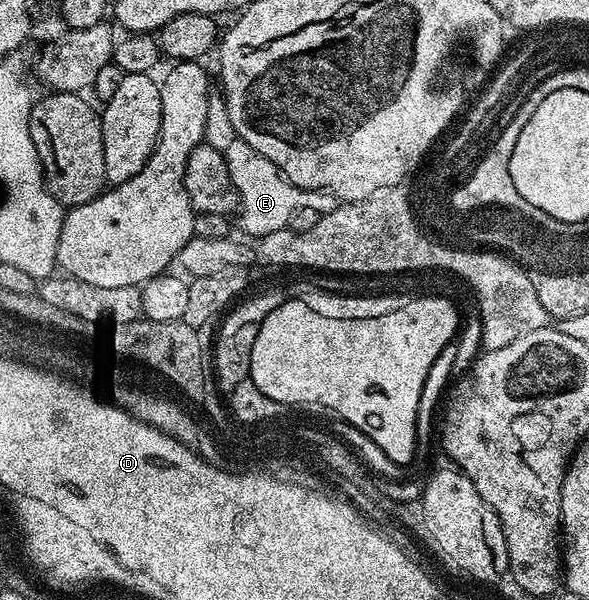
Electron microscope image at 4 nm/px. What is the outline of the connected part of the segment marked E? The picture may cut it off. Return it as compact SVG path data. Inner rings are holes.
M236 140L230 143L230 147L224 152L226 167L230 179L240 196L240 208L238 218L238 229L249 233L252 239L259 239L270 235L270 231L287 229L290 223L290 215L298 211L301 204L307 204L312 197L311 190L299 189L294 183L290 183L280 174L280 169L266 155L258 155L250 143Z

